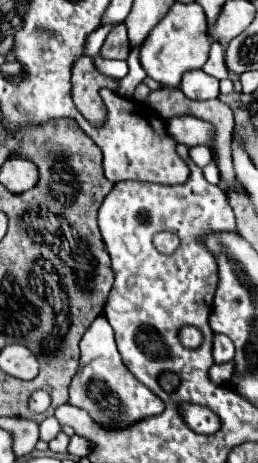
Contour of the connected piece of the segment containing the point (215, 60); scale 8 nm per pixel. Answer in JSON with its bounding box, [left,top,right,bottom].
[203,43,229,79]

